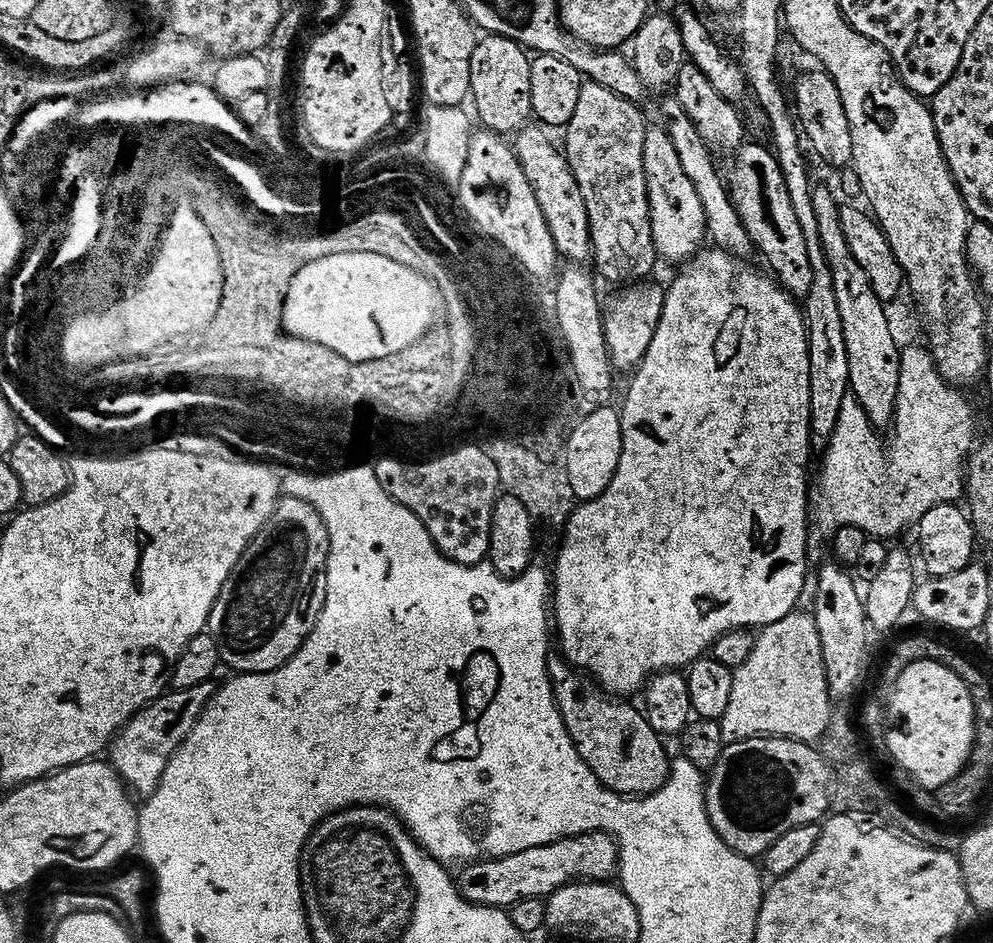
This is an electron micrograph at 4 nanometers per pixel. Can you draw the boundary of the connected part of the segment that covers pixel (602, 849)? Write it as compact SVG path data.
M596 832L596 833L590 833L588 836L582 836L582 837L574 837L568 841L562 841L554 844L545 844L543 848L539 848L537 852L533 852L532 850L532 856L524 856L524 864L528 864L528 876L520 876L520 880L516 880L516 892L539 892L539 894L542 896L542 898L547 897L549 894L552 894L555 892L555 889L553 887L553 884L558 885L559 888L563 887L564 885L569 885L573 882L604 882L609 879L608 876L617 871L618 868L618 848L615 843L612 844L610 841L607 840L609 838L605 833L603 832Z

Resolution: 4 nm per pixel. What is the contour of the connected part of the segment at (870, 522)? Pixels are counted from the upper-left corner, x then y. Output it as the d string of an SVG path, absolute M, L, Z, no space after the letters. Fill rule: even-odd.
M906 344L901 347L901 384L897 392L894 413L896 432L885 446L883 440L874 432L875 427L868 419L859 400L851 394L842 400L839 422L836 423L836 429L830 437L830 444L833 444L833 450L838 452L842 460L840 470L842 480L844 476L846 488L836 494L837 481L821 479L819 483L822 496L813 495L808 503L808 522L811 528L808 534L809 563L821 563L826 556L822 538L831 539L844 528L856 528L869 539L890 542L890 539L896 537L910 520L908 498L911 493L920 506L921 513L924 514L927 514L930 509L937 508L938 505L955 503L955 499L961 496L964 490L962 458L967 456L974 444L970 414L964 407L964 398L959 393L961 391L940 376L931 351L925 345L922 346Z

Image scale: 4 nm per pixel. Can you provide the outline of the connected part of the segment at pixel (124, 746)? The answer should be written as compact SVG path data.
M184 688L181 692L172 692L154 701L149 708L143 708L129 719L133 720L113 742L110 763L133 793L141 792L144 798L151 798L166 774L166 766L195 726L202 711L202 699L194 689Z

